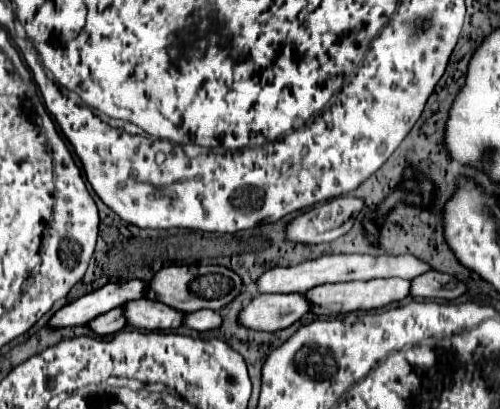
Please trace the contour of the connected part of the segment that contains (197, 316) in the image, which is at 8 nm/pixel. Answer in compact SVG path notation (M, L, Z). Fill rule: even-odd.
M193 311L183 315L183 325L195 331L207 331L221 325L221 317L217 311Z

